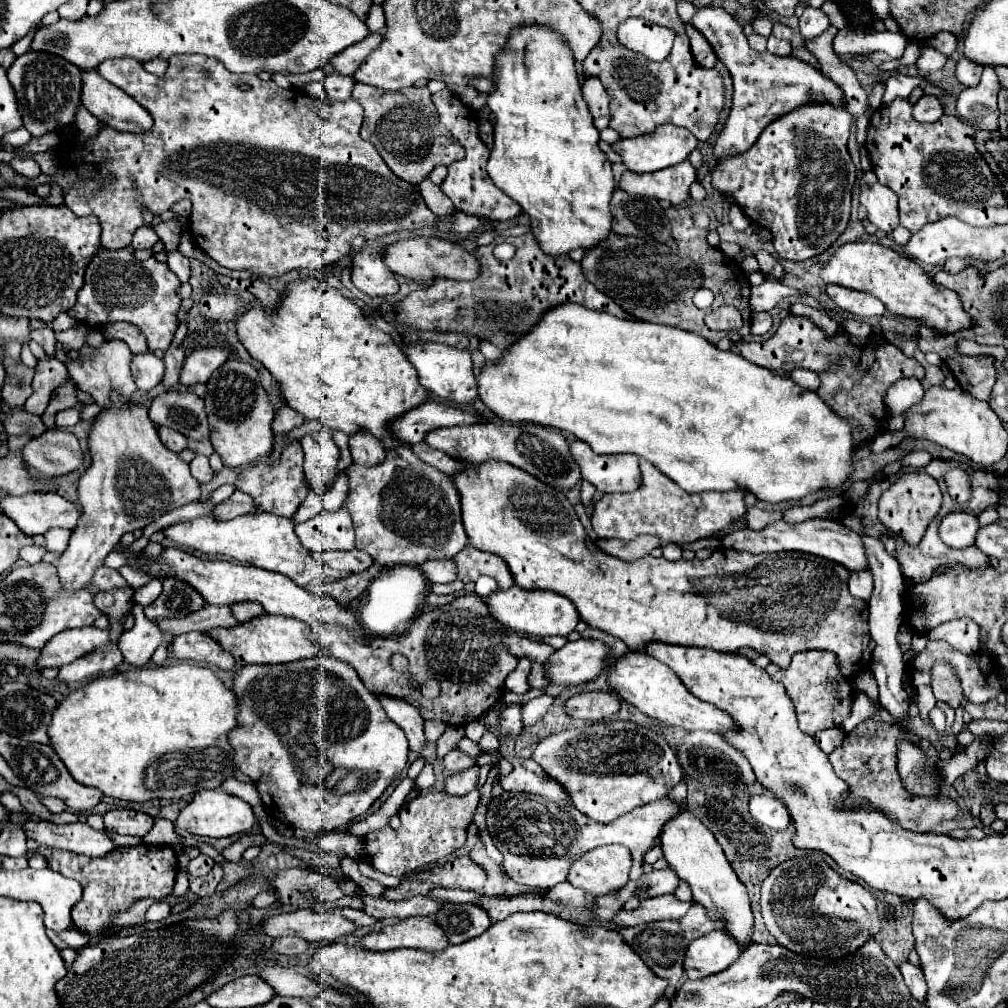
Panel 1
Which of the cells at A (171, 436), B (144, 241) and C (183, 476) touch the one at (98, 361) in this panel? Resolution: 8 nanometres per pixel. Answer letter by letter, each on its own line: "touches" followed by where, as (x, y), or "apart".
A: apart
B: apart
C: touches (118, 393)

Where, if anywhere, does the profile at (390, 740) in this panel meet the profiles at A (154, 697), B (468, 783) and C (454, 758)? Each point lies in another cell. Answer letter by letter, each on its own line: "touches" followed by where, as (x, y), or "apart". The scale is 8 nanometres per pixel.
A: touches (232, 728)
B: apart
C: apart

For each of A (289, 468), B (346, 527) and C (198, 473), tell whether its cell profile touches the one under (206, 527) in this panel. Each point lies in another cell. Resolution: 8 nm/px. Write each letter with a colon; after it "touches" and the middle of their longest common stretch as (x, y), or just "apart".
A: touches (272, 513)
B: touches (301, 541)
C: apart

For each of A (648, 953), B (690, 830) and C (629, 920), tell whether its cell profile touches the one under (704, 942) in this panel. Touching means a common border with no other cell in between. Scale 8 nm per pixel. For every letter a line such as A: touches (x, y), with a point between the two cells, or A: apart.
A: touches (692, 941)
B: touches (733, 937)
C: apart

